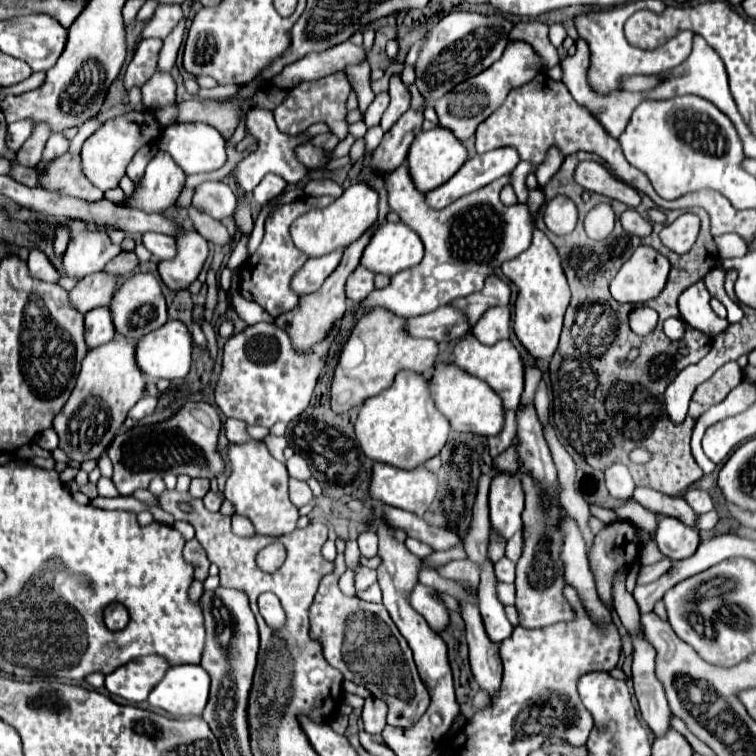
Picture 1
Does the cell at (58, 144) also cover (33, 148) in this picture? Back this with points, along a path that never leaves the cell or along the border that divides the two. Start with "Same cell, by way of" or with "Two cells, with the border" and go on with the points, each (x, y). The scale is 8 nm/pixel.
Two cells, with the border (35, 169), (35, 166), (43, 158), (43, 150), (51, 134)

